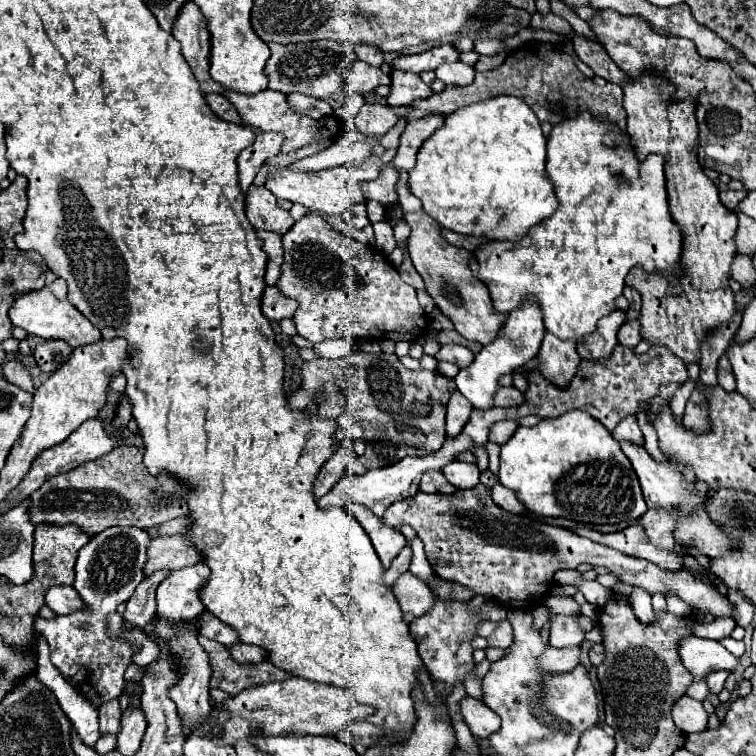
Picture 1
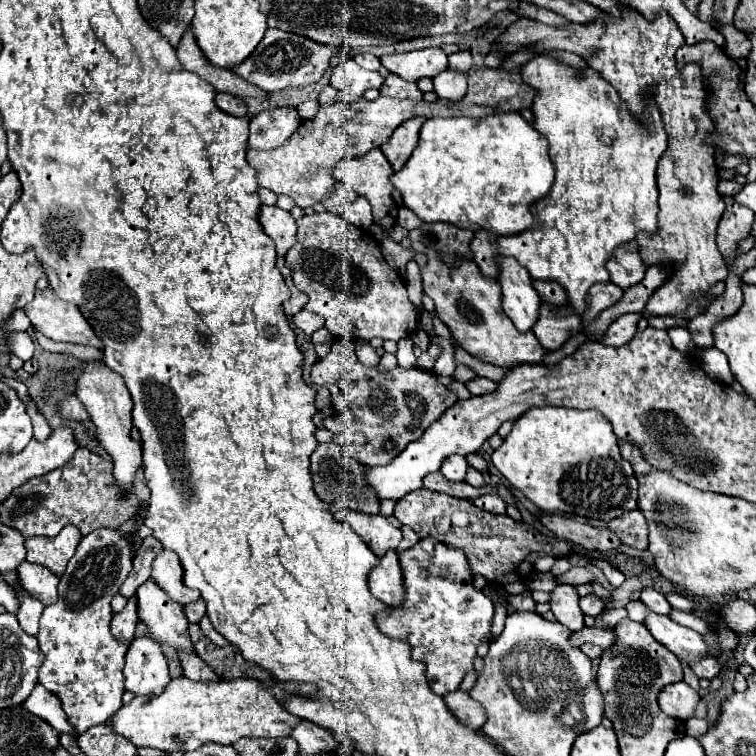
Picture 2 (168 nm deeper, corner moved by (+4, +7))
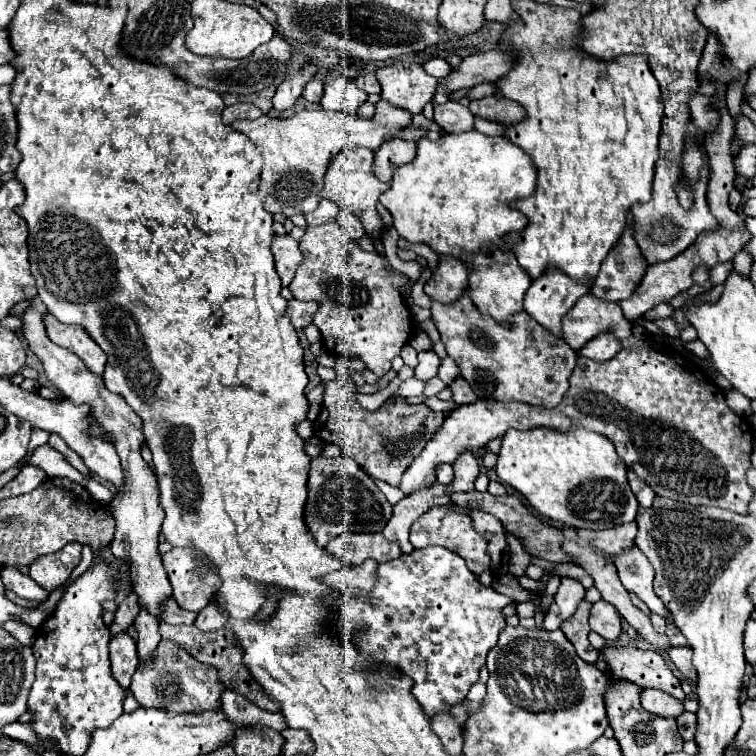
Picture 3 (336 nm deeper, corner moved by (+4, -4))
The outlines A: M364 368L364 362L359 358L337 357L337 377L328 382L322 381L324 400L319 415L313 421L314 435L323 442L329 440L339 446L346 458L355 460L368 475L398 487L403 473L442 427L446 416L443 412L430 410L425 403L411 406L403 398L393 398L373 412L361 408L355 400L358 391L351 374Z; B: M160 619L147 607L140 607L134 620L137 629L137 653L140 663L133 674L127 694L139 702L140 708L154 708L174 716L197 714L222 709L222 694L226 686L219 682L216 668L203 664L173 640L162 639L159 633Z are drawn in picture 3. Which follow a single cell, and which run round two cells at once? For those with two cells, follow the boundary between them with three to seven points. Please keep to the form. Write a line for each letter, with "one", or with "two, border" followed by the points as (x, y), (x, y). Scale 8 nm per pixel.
A: one
B: two, border (162, 639), (150, 655), (140, 663)

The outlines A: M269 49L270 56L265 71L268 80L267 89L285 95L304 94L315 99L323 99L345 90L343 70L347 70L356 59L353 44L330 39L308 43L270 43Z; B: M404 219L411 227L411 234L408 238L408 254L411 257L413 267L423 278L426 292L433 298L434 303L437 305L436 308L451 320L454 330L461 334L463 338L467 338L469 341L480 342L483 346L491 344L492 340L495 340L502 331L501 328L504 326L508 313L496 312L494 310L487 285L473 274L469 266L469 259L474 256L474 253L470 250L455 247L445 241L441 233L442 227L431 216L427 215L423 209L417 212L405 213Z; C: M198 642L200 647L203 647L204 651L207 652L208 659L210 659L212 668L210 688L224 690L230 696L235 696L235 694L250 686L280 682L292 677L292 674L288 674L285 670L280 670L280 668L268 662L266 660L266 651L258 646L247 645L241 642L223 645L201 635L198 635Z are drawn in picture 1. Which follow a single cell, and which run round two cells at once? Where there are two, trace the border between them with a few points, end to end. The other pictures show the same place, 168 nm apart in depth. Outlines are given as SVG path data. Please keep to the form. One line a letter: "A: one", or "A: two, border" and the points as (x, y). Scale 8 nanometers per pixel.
A: one
B: one
C: two, border (225, 645), (229, 653), (239, 662), (265, 660)

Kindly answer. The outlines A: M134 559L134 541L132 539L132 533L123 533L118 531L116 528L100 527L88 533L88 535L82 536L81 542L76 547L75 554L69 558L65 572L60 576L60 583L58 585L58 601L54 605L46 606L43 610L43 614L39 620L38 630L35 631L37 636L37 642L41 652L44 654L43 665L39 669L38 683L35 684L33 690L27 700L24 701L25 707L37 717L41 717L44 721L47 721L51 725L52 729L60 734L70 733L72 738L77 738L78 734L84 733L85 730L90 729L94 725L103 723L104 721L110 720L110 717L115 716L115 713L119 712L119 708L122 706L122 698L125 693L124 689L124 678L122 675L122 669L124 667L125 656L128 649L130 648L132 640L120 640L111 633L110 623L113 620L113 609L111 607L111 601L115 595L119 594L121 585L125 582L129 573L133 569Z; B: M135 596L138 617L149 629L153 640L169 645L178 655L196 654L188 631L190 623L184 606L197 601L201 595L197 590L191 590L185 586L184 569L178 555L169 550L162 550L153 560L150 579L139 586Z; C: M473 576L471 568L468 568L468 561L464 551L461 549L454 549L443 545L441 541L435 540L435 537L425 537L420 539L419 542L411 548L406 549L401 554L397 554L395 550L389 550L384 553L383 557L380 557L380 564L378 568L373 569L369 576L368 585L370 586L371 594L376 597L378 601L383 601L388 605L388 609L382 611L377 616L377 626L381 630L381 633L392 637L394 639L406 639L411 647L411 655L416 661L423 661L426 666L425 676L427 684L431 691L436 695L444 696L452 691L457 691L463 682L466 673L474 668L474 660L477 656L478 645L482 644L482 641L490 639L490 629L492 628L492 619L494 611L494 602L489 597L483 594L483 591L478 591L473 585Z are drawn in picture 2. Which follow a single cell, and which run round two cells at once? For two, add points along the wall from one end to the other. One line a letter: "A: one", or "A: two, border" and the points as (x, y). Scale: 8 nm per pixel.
A: two, border (38, 682), (60, 700), (62, 711), (66, 715), (67, 721), (78, 733)
B: two, border (150, 579), (173, 600), (184, 605)
C: two, border (398, 554), (398, 560), (405, 581), (405, 598), (401, 605), (388, 606)

